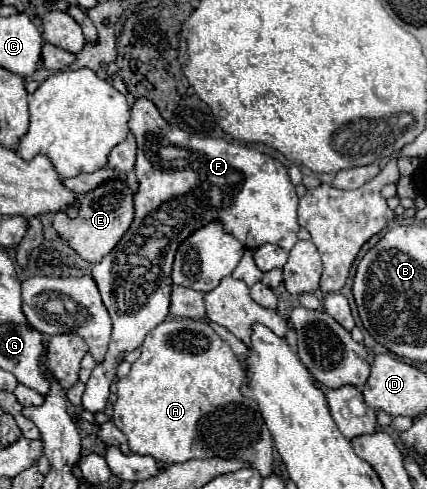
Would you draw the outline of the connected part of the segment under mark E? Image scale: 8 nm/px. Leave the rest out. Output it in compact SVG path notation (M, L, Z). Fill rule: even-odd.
M124 177L118 179L110 179L104 181L102 185L98 185L96 189L76 195L76 201L80 203L80 213L78 217L68 217L64 211L58 211L54 215L54 229L58 231L58 235L70 243L72 249L78 251L78 255L86 261L98 263L104 255L108 255L118 241L122 239L122 235L128 231L132 219L134 219L134 203L132 203L132 191L126 183Z

